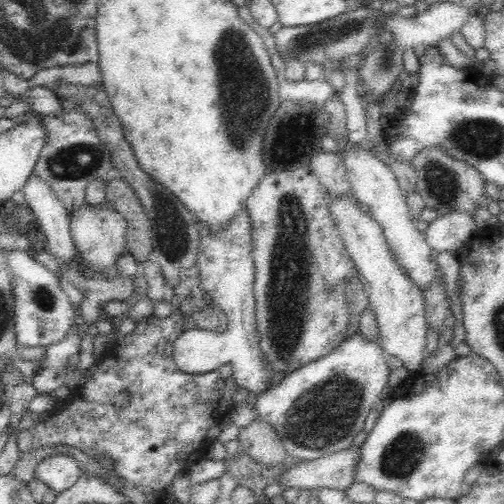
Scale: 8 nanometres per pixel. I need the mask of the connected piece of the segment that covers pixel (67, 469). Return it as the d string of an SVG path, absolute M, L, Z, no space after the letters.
M66 454L47 457L37 464L35 477L48 488L53 488L56 494L72 486L80 478L81 470L76 459Z

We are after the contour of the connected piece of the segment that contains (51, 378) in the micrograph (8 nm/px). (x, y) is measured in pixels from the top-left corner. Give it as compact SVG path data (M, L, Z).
M76 331L70 332L61 342L49 345L41 360L41 369L30 379L30 385L42 395L67 384L66 362L80 350L81 340Z

